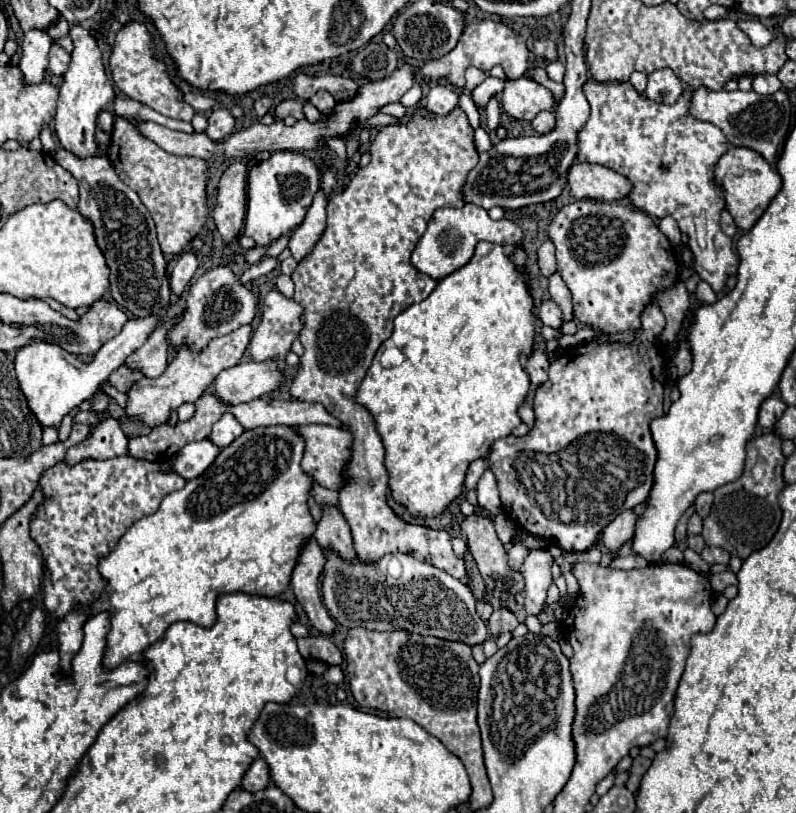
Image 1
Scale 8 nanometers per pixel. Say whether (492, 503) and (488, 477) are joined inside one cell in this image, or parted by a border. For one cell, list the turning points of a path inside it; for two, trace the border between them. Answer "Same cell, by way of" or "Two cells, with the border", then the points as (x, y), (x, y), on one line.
Same cell, by way of (486, 490)

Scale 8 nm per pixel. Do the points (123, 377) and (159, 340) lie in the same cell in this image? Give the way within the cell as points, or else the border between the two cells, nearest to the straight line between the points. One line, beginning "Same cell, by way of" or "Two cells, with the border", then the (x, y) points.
Two cells, with the border (125, 364), (127, 364), (129, 367), (140, 369), (144, 373), (144, 377)

